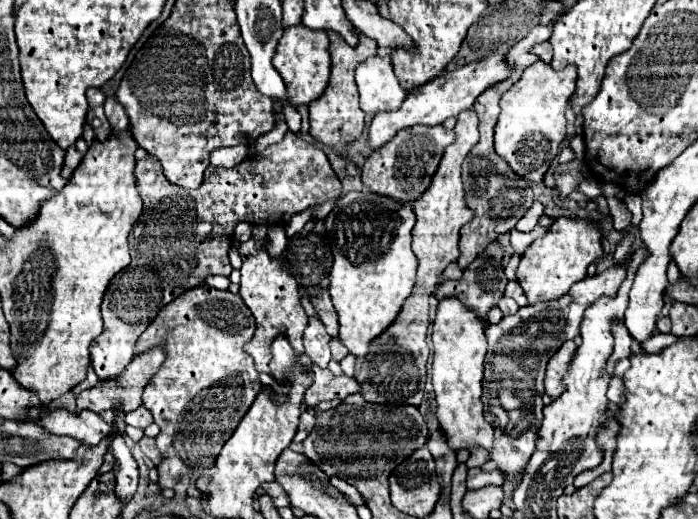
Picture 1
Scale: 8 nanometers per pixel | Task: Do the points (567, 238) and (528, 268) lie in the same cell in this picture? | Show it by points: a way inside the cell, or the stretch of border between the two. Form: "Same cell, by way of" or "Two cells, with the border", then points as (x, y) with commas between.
Same cell, by way of (564, 253), (533, 271)

